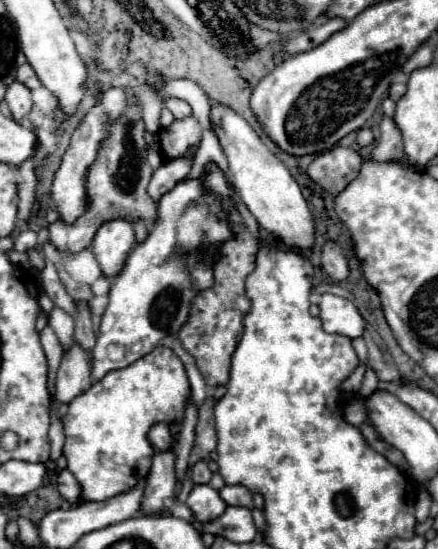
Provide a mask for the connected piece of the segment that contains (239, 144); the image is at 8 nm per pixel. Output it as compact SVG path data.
M216 103L210 107L210 123L216 129L216 137L232 169L232 183L236 193L264 227L274 237L282 239L288 247L306 249L314 245L314 221L306 199L298 183L292 179L290 171L280 163L280 159L262 143L260 135L250 127L250 123L238 115L228 105Z

